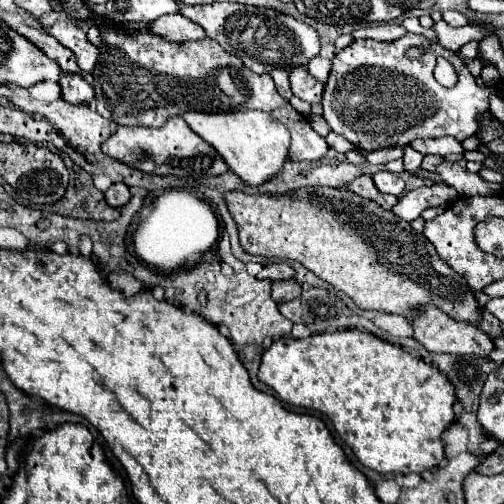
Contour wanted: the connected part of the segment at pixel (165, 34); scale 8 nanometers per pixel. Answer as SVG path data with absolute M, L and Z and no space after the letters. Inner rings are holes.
M168 14L158 18L154 24L150 24L150 30L164 38L164 40L172 40L172 42L180 42L180 40L200 40L204 38L204 32L198 24L192 24L188 18L180 16L180 14Z

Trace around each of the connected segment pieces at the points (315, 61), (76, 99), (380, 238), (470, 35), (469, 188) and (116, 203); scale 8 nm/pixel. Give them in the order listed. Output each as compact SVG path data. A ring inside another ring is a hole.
M316 56L316 58L312 58L312 60L308 62L308 72L310 72L316 80L326 82L326 80L328 80L328 74L330 74L330 64L332 64L330 60Z
M60 74L58 80L62 88L62 98L70 104L88 104L94 98L94 88L80 74Z
M302 186L300 190L288 194L244 194L240 190L232 190L224 192L224 198L238 226L240 246L248 254L296 260L336 290L346 292L354 304L364 310L392 312L412 318L412 308L420 304L434 304L454 320L480 320L480 308L466 280L444 264L440 256L436 256L436 250L428 238L414 232L412 226L406 220L400 220L392 210L384 210L380 204L356 196L348 188Z
M444 20L436 22L436 24L432 26L432 30L436 32L440 44L442 44L444 48L452 50L452 52L458 52L458 50L460 50L466 42L470 42L470 40L482 40L486 34L490 34L488 30L482 30L482 28L472 26L472 24L462 26L462 28L452 28L452 26L448 26Z
M458 160L458 162L442 162L436 168L436 174L452 188L458 190L460 196L488 196L488 194L498 194L502 192L502 184L492 184L492 182L484 182L482 176L478 174L470 174L466 170L466 160Z
M118 182L118 184L112 184L112 186L104 192L104 196L106 196L106 202L108 202L110 206L122 208L122 206L128 204L128 200L130 200L130 190L128 190L126 184Z

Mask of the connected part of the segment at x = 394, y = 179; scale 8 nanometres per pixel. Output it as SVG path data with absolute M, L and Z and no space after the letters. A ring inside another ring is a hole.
M380 170L376 172L374 176L374 184L380 192L384 194L394 194L394 196L400 196L404 192L404 180L398 176L398 174L392 174L392 172L386 172L386 170Z

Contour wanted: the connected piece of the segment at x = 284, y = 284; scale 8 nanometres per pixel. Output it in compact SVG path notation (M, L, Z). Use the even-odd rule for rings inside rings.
M276 280L276 282L272 282L272 298L278 304L294 300L300 294L302 294L302 288L296 280Z

